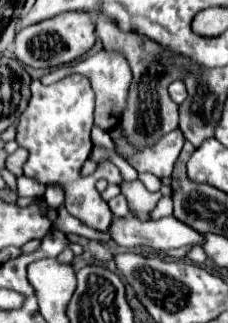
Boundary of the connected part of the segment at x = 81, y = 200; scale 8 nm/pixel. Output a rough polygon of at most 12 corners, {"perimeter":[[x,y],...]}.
{"perimeter":[[86,76],[32,82],[16,124],[24,176],[66,194],[68,212],[106,232],[96,183],[104,162],[90,176],[94,90]]}

